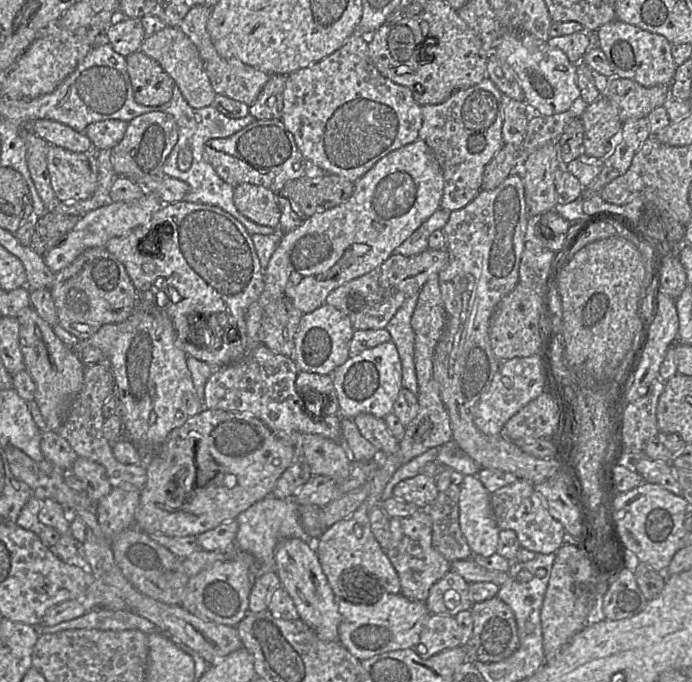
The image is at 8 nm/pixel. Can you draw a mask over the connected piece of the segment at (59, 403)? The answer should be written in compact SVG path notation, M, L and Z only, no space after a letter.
M30 305L16 317L19 323L19 344L25 366L35 386L34 402L39 406L48 430L57 432L60 428L70 400L78 393L83 382L86 365L72 348L65 345Z

